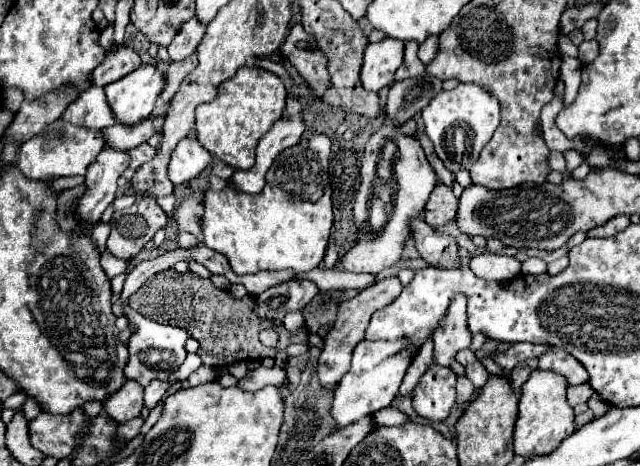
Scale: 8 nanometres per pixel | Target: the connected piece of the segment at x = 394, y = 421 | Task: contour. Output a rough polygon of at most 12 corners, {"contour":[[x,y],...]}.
{"contour":[[395,405],[371,415],[377,427],[401,425],[407,415]]}

